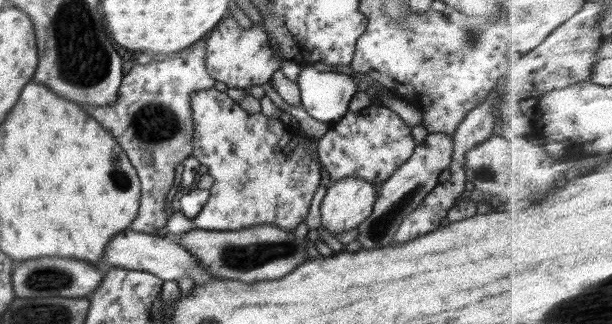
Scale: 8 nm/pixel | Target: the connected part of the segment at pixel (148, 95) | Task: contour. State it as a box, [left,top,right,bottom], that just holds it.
[81,39,215,235]

